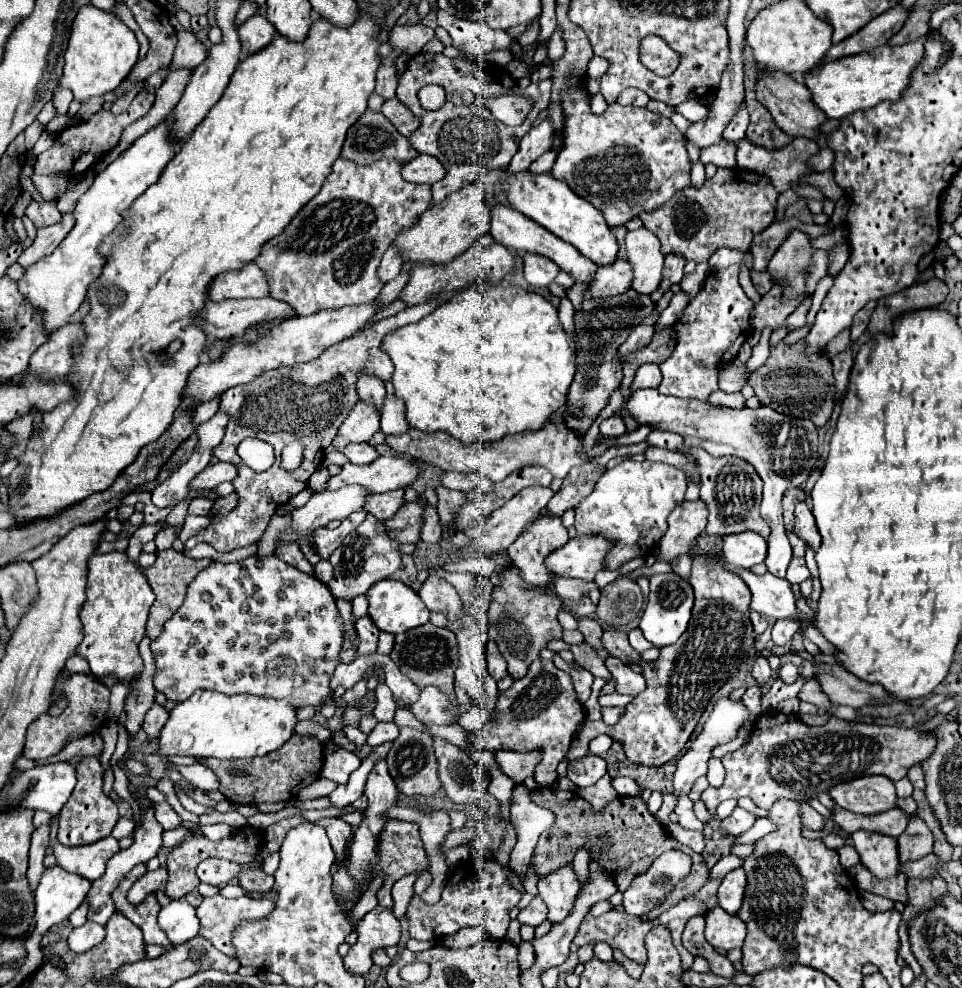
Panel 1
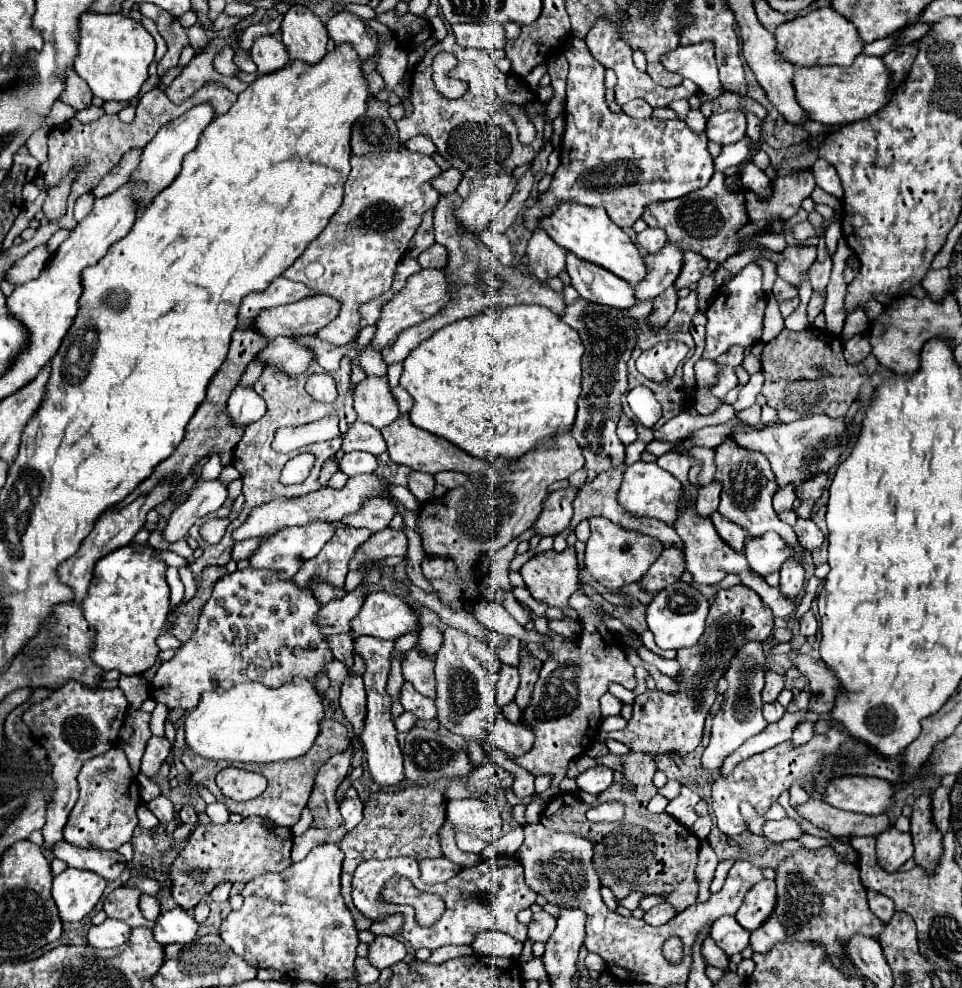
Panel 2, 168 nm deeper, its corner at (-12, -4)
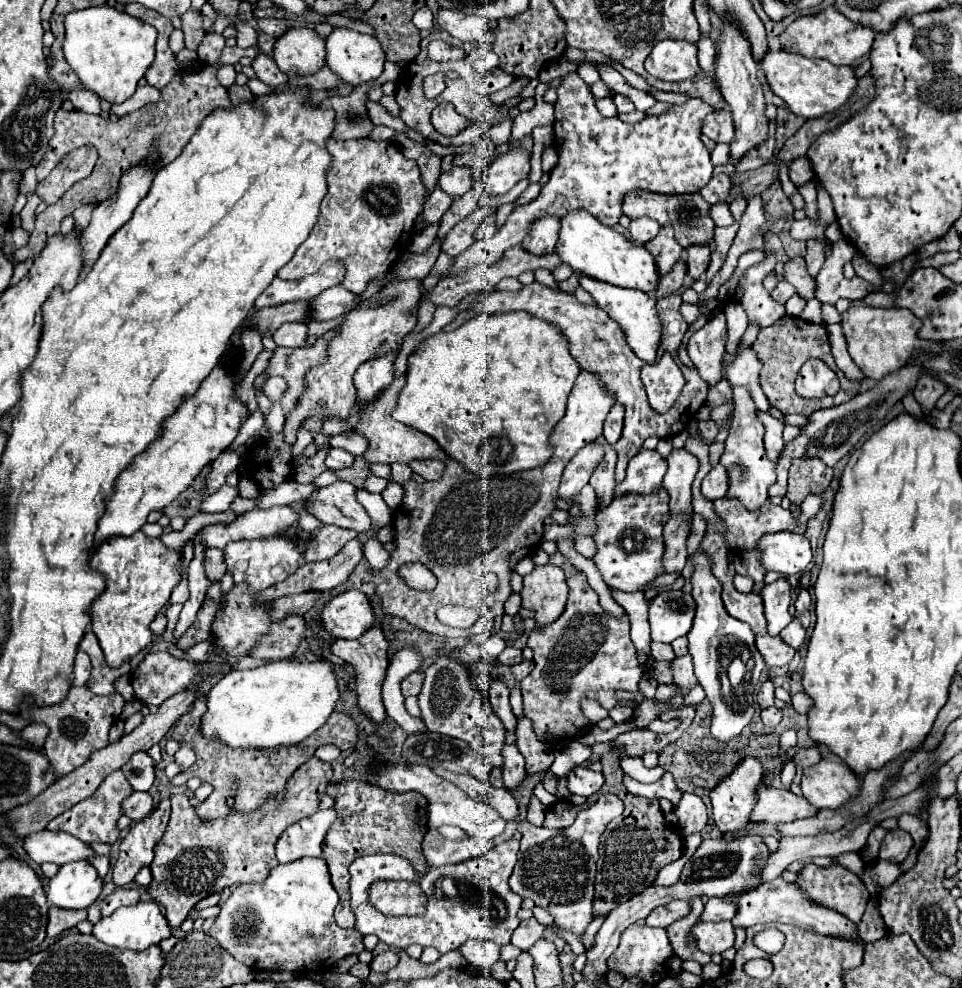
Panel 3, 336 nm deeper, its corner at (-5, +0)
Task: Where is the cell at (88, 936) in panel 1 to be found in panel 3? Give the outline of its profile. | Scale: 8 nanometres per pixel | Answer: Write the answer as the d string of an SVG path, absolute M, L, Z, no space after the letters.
M148 900L148 902L138 902L138 904L134 904L134 906L118 908L112 916L106 916L106 918L100 920L100 922L94 926L94 932L92 932L92 934L94 934L100 942L104 942L104 944L108 944L108 946L140 952L140 950L146 950L148 946L160 944L164 938L172 936L172 930L170 930L170 926L166 924L166 918L164 918L164 914L160 912L158 904L156 904L154 900Z

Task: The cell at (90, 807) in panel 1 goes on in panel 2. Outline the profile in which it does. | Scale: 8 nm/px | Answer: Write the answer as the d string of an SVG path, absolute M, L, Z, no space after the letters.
M121 744L113 746L109 752L99 754L83 764L79 772L79 800L65 826L65 840L81 848L117 850L121 844L131 840L131 834L137 826L135 810L139 804L141 796L127 756Z

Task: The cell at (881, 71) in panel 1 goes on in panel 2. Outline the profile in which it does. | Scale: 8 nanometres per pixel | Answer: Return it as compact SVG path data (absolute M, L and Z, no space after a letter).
M859 54L849 68L843 68L843 66L795 68L795 84L793 86L795 86L797 102L807 110L809 118L817 120L817 122L823 122L825 126L841 126L841 124L849 124L849 122L873 116L877 112L881 112L887 106L887 102L891 100L891 96L897 92L897 88L893 86L893 74L885 66L883 58L867 56L867 54Z

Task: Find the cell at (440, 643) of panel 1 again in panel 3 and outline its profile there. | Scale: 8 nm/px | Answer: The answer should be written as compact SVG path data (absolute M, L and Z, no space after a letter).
M414 672L402 680L402 694L404 696L418 696L422 690L422 672Z

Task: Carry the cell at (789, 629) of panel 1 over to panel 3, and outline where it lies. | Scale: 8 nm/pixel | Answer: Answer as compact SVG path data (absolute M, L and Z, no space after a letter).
M806 588L800 590L794 606L796 606L796 618L802 622L804 628L808 628L808 624L810 624L810 592Z

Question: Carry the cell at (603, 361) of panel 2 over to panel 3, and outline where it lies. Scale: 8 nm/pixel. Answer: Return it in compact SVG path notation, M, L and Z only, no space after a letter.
M606 444L606 460L594 470L592 478L590 478L590 486L596 490L598 496L598 508L604 510L612 500L614 500L614 466L616 466L616 452L612 444Z

